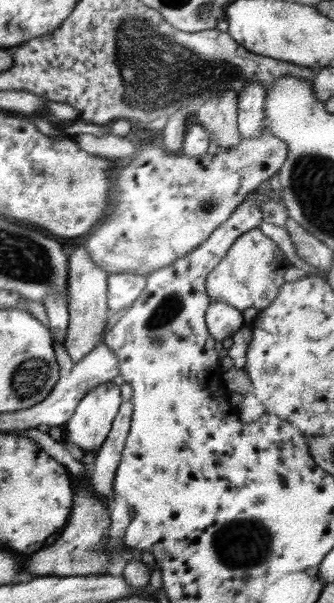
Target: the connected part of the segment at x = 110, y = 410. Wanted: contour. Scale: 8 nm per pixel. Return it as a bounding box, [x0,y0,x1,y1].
[64,381,122,452]

